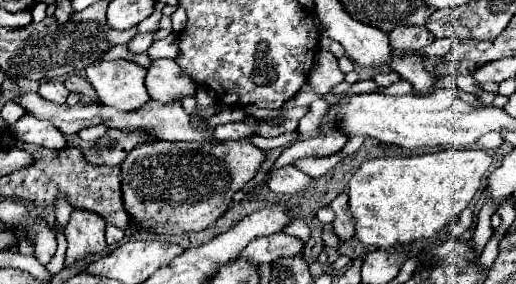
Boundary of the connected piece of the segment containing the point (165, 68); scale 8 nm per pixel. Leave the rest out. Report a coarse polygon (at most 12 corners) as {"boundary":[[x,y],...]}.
{"boundary":[[173,63],[147,69],[149,95],[163,103],[193,97],[193,81]]}

